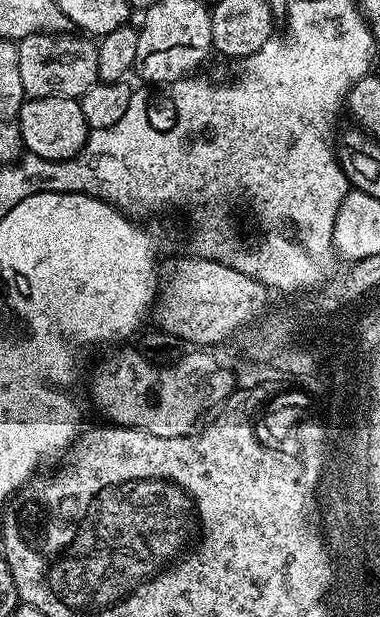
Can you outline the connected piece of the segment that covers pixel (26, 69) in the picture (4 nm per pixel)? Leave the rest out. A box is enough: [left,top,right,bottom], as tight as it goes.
[18,33,98,100]

